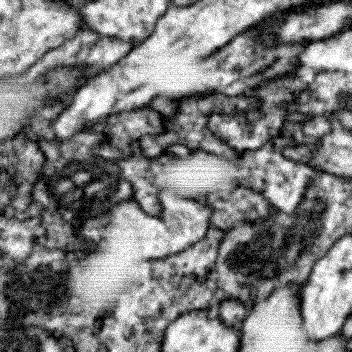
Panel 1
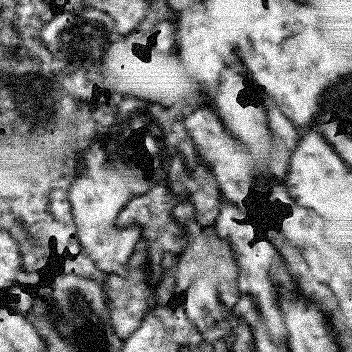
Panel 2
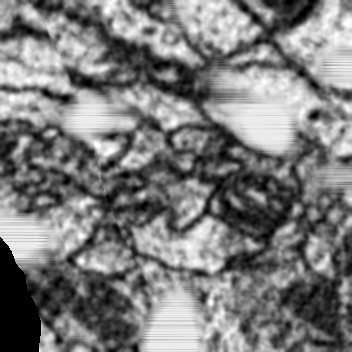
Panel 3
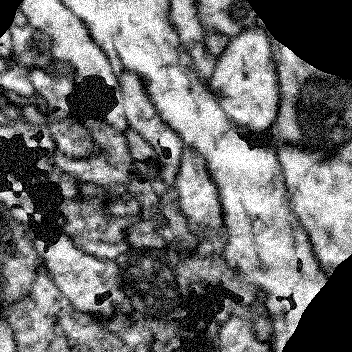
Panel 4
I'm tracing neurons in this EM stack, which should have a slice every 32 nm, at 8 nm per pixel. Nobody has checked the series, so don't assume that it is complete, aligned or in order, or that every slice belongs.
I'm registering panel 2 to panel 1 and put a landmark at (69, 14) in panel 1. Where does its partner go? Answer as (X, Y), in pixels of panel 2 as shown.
(314, 122)

